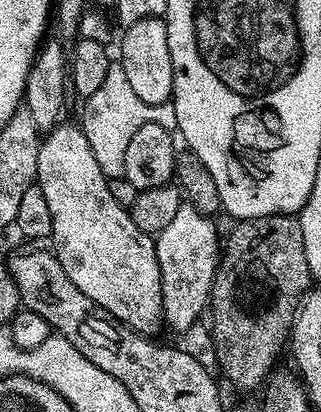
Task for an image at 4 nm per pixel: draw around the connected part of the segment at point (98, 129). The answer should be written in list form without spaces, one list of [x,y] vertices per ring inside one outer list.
[[[111,62],[108,69],[108,77],[104,77],[100,89],[92,93],[82,104],[82,120],[80,126],[84,137],[88,137],[88,145],[92,145],[92,153],[96,156],[102,172],[107,177],[124,176],[124,153],[128,144],[132,142],[132,133],[137,133],[140,125],[148,125],[164,118],[165,126],[177,128],[176,109],[173,102],[161,103],[160,105],[148,105],[136,97],[132,85],[128,85],[128,77],[124,77],[124,69],[121,62]]]

